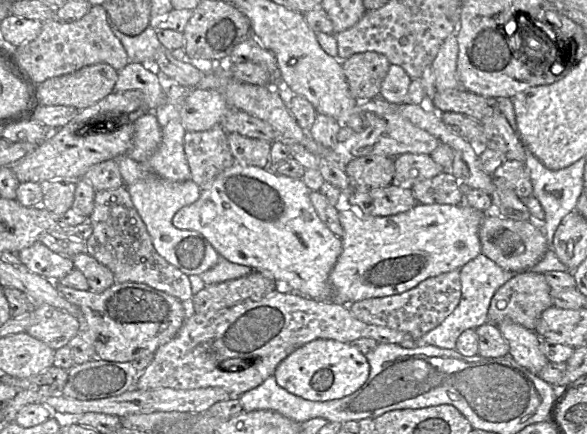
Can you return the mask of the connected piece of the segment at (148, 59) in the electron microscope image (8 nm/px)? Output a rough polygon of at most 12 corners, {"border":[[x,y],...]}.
{"border":[[149,25],[136,36],[112,31],[129,62],[155,69],[161,47],[156,28]]}

